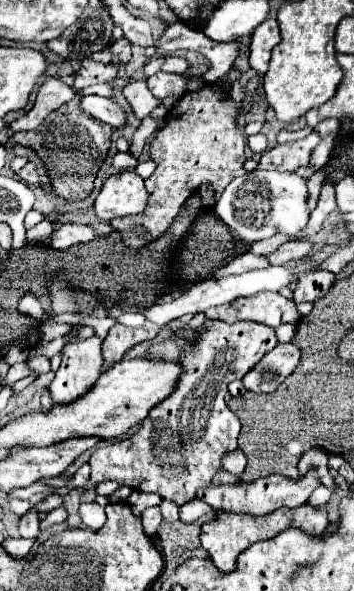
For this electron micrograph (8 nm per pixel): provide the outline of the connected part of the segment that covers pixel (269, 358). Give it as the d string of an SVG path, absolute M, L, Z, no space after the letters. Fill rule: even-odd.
M293 343L277 345L253 371L243 377L243 383L253 393L273 393L299 365L301 349Z

